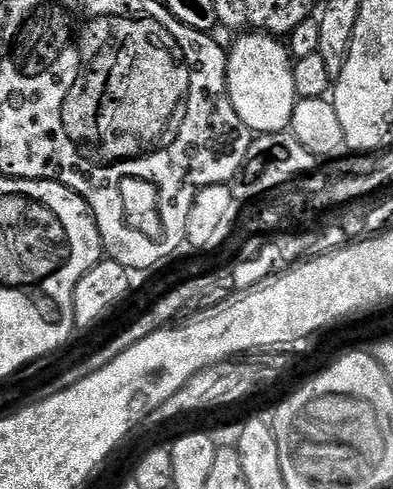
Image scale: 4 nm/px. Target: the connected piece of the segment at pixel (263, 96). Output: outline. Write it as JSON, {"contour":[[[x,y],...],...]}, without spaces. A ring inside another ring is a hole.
{"contour":[[[241,33],[237,40],[233,43],[233,48],[228,48],[229,64],[227,65],[227,85],[229,86],[229,96],[231,97],[231,105],[235,105],[235,113],[239,113],[239,117],[243,117],[243,125],[247,125],[250,131],[257,135],[270,135],[276,131],[289,131],[289,122],[293,116],[293,110],[297,104],[297,94],[295,93],[295,77],[293,76],[293,59],[289,54],[288,46],[280,38],[264,33]]]}

